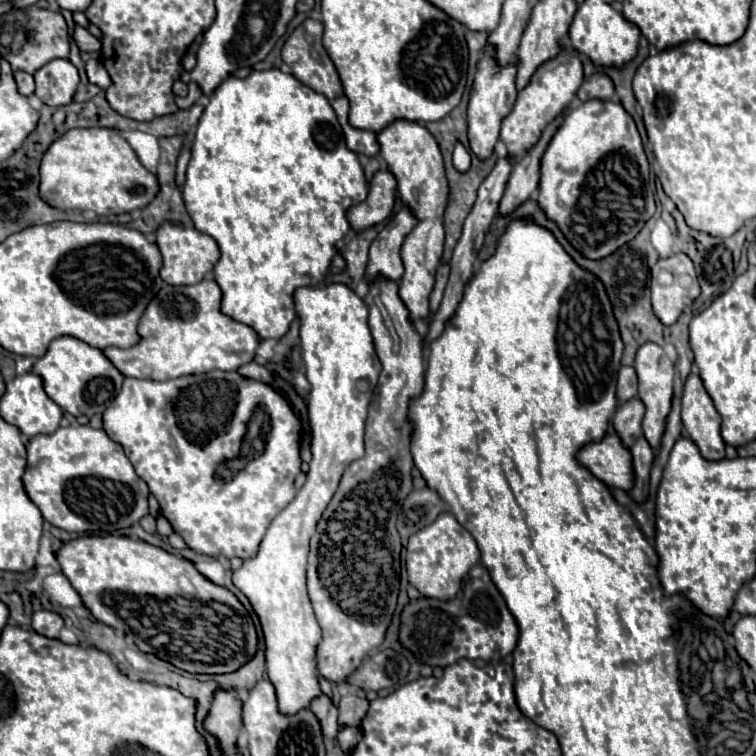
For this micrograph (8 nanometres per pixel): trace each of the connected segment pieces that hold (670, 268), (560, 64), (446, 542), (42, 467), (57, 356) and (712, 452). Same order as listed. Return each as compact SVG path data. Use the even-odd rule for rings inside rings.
M676 253L666 259L658 259L652 267L652 307L656 317L664 325L676 323L684 307L692 303L694 293L690 287L700 287L694 271L694 263L688 255Z
M566 45L560 47L556 57L548 59L546 63L542 63L534 71L528 85L518 91L518 97L516 97L516 103L514 103L512 111L502 119L500 137L508 145L508 155L510 157L528 151L528 147L532 147L536 143L536 139L540 139L544 127L552 119L556 119L556 115L560 115L576 99L576 91L578 91L582 81L584 81L582 61L580 61L578 53L568 49Z
M450 511L438 515L434 523L420 529L408 539L406 547L406 571L408 581L424 595L432 599L452 599L460 591L462 577L470 571L472 565L480 561L480 549L474 537L456 523L456 517Z
M60 427L56 433L30 439L26 451L26 493L54 527L70 533L114 533L148 515L148 485L136 475L122 445L112 441L104 429Z
M76 337L54 339L48 353L36 361L32 371L44 379L46 395L74 417L92 417L96 413L104 413L124 383L124 375L106 359L100 349L90 347Z
M696 371L690 373L684 383L682 421L692 441L700 447L704 459L724 457L724 441L720 437L720 415Z

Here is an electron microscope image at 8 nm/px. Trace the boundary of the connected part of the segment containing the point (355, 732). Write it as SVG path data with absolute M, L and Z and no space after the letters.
M339 725L337 739L342 751L350 754L356 744L362 739L362 732L357 727L342 727Z

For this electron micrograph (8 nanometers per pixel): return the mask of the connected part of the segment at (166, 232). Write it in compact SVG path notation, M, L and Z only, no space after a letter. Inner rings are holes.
M164 223L156 231L156 245L160 247L160 253L164 259L160 277L170 285L194 285L198 281L202 281L208 273L212 273L216 261L220 259L220 249L210 235L200 233L196 229L180 227L174 223Z

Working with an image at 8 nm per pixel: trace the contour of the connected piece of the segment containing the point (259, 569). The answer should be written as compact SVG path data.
M330 283L322 287L298 287L292 295L300 319L300 347L310 381L308 415L312 427L312 461L304 487L268 527L260 551L254 559L234 571L234 585L250 599L260 617L266 639L266 669L276 689L278 707L292 715L320 695L316 647L320 625L314 617L306 593L308 541L316 531L318 519L338 489L344 469L364 457L364 421L368 403L380 375L380 361L368 327L366 303L346 285Z

